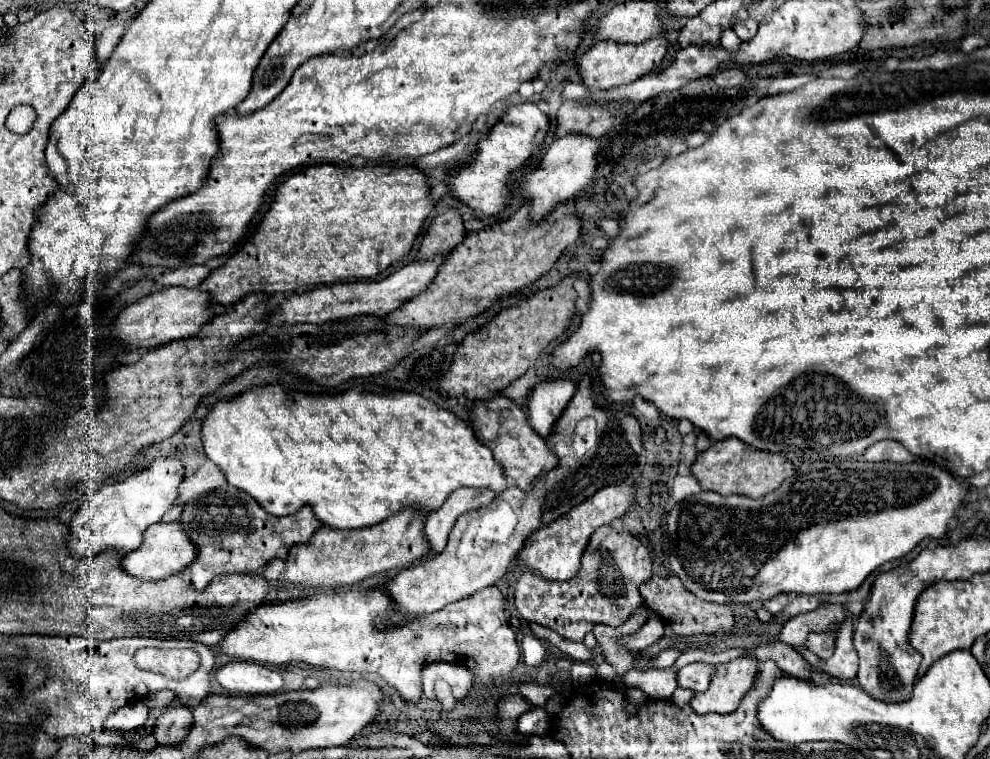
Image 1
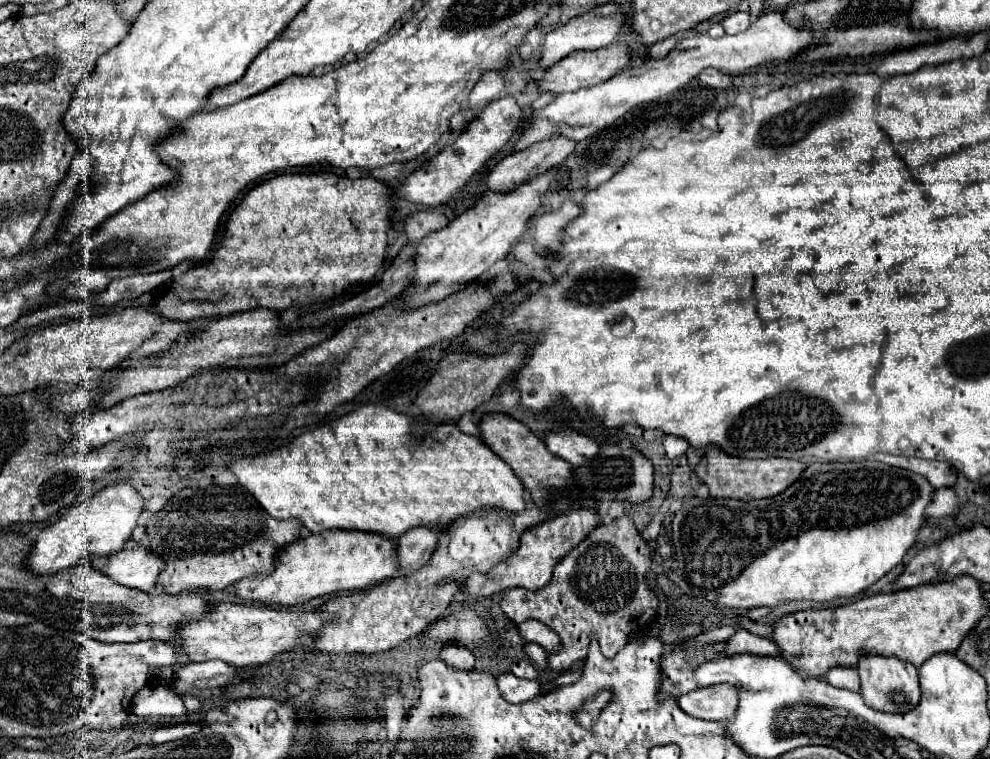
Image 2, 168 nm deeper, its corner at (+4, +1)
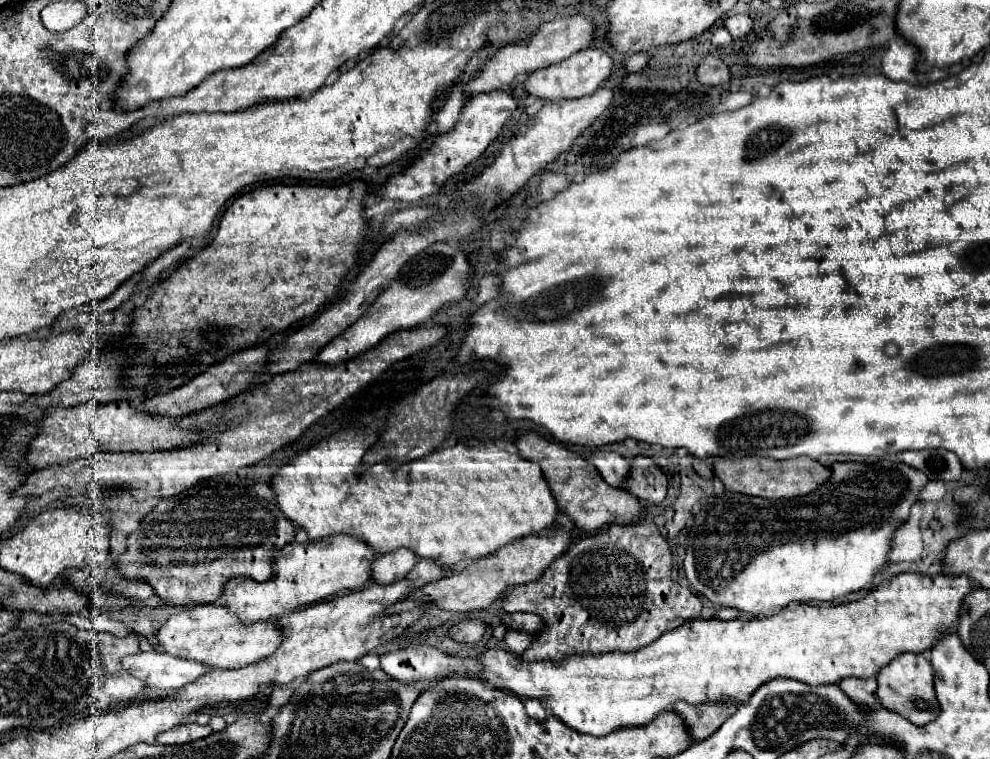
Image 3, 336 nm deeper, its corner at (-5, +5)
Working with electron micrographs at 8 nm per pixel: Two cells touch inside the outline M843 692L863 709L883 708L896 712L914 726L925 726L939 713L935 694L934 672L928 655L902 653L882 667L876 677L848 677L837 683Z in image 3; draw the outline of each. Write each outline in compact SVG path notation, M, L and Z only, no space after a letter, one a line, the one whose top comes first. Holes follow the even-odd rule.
M902 653L882 667L875 679L877 679L877 698L881 708L896 712L914 726L925 726L936 719L939 704L935 694L934 672L928 655Z
M848 677L837 683L843 692L863 709L881 708L877 698L877 679Z

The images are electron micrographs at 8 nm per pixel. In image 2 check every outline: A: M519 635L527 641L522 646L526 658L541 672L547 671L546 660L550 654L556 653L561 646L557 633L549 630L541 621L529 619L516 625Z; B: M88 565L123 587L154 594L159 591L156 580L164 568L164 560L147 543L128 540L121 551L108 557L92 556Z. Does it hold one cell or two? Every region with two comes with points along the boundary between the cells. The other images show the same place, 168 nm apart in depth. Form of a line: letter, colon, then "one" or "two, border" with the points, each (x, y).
A: two, border (527, 642), (536, 642), (549, 654)
B: one

